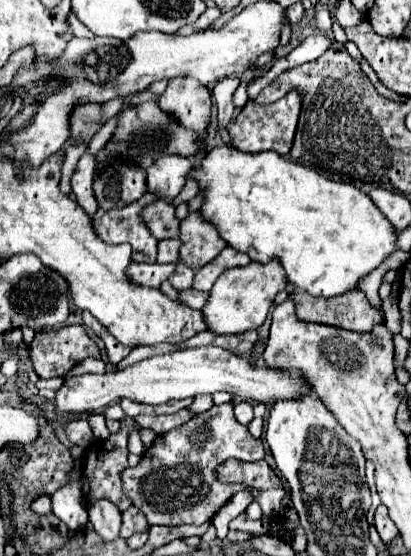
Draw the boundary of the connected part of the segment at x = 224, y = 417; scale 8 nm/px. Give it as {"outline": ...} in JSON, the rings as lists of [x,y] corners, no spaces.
{"outline":[[[232,404],[212,406],[182,428],[158,436],[156,444],[144,452],[140,464],[122,472],[122,490],[144,512],[150,524],[202,526],[236,492],[246,490],[240,484],[224,484],[218,480],[216,468],[228,458],[256,462],[264,458],[264,446],[262,440],[250,436],[246,426],[236,422]]]}

